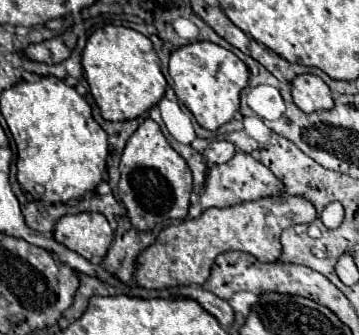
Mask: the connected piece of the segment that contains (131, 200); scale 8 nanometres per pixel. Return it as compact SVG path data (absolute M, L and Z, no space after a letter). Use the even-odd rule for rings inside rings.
M147 117L139 129L129 137L121 155L119 199L127 209L127 219L137 231L151 231L157 223L185 219L189 211L189 197L193 191L193 177L187 161L167 143L161 127Z

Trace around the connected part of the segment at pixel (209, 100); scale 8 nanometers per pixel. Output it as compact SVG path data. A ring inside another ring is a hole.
M193 41L171 53L169 75L173 79L173 91L177 99L193 113L203 129L215 131L229 123L239 111L239 95L247 85L249 69L229 49L211 41Z

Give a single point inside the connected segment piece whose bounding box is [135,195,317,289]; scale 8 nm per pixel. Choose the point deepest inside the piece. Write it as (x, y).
(183, 254)

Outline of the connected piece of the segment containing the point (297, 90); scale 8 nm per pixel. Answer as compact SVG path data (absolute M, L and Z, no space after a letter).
M299 75L293 79L293 101L295 105L305 111L321 111L321 109L333 109L333 97L331 89L325 85L325 81L317 75Z

